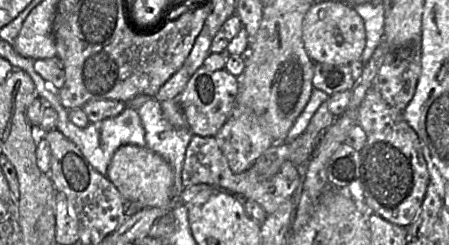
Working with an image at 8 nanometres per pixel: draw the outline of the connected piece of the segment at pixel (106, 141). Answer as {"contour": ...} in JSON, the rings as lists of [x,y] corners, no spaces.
{"contour":[[[46,97],[45,99],[58,115],[56,129],[72,141],[91,166],[102,175],[106,176],[110,161],[120,146],[133,144],[139,147],[146,147],[145,133],[140,116],[136,110],[130,107],[125,107],[116,117],[107,118],[95,123],[89,122],[85,128],[79,128],[68,119],[68,110],[63,106],[58,106],[57,109],[49,98]]]}

